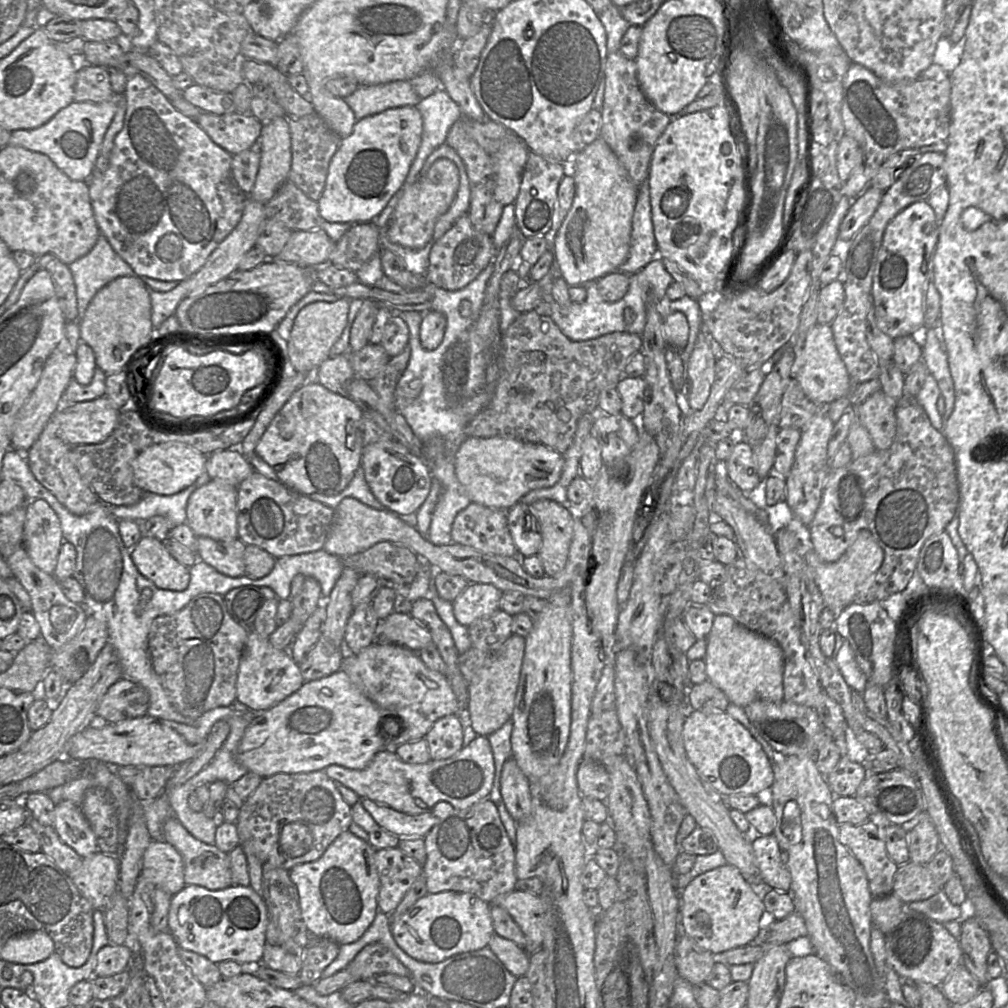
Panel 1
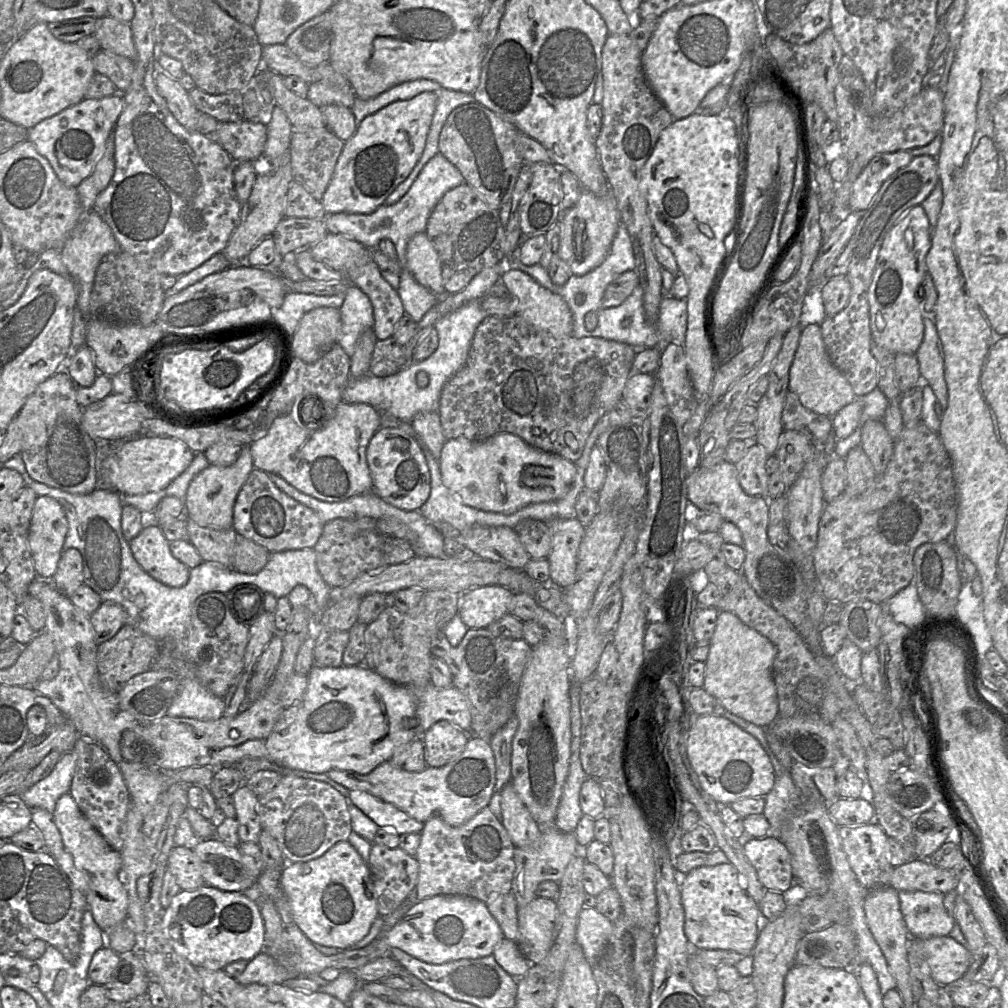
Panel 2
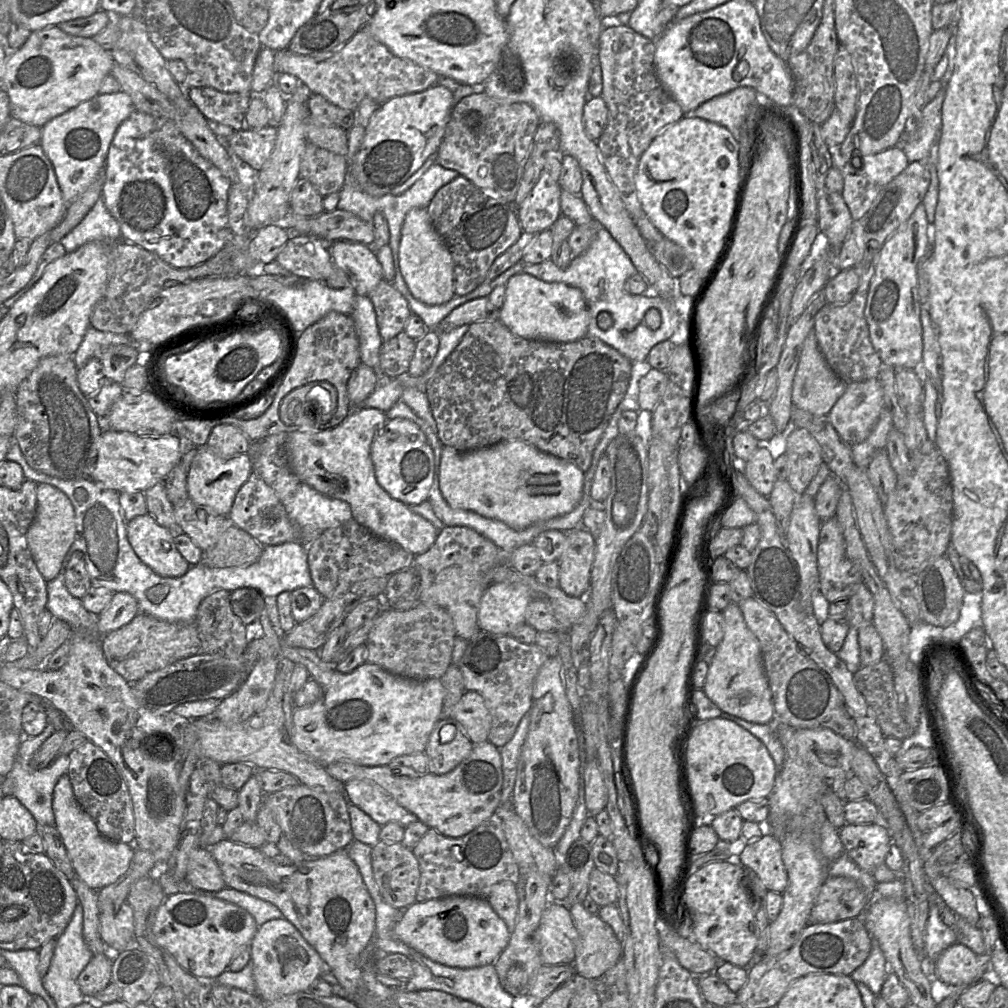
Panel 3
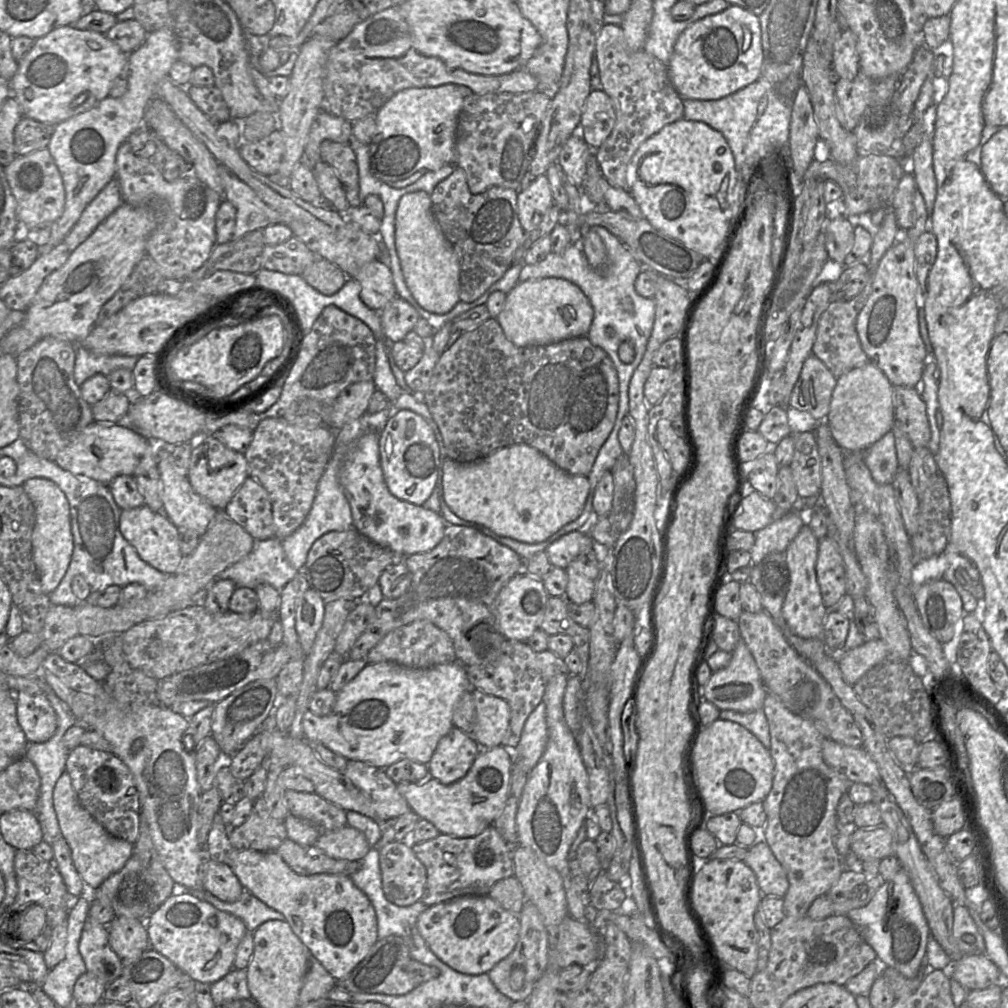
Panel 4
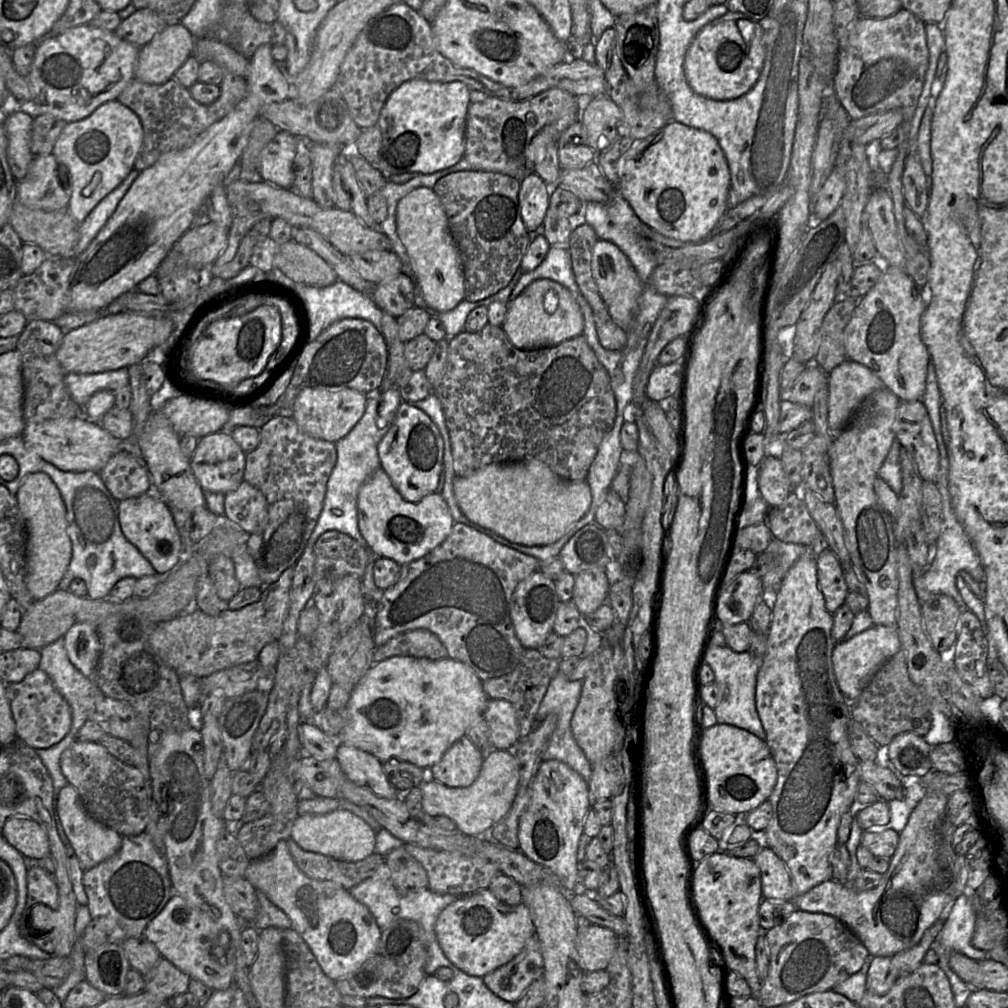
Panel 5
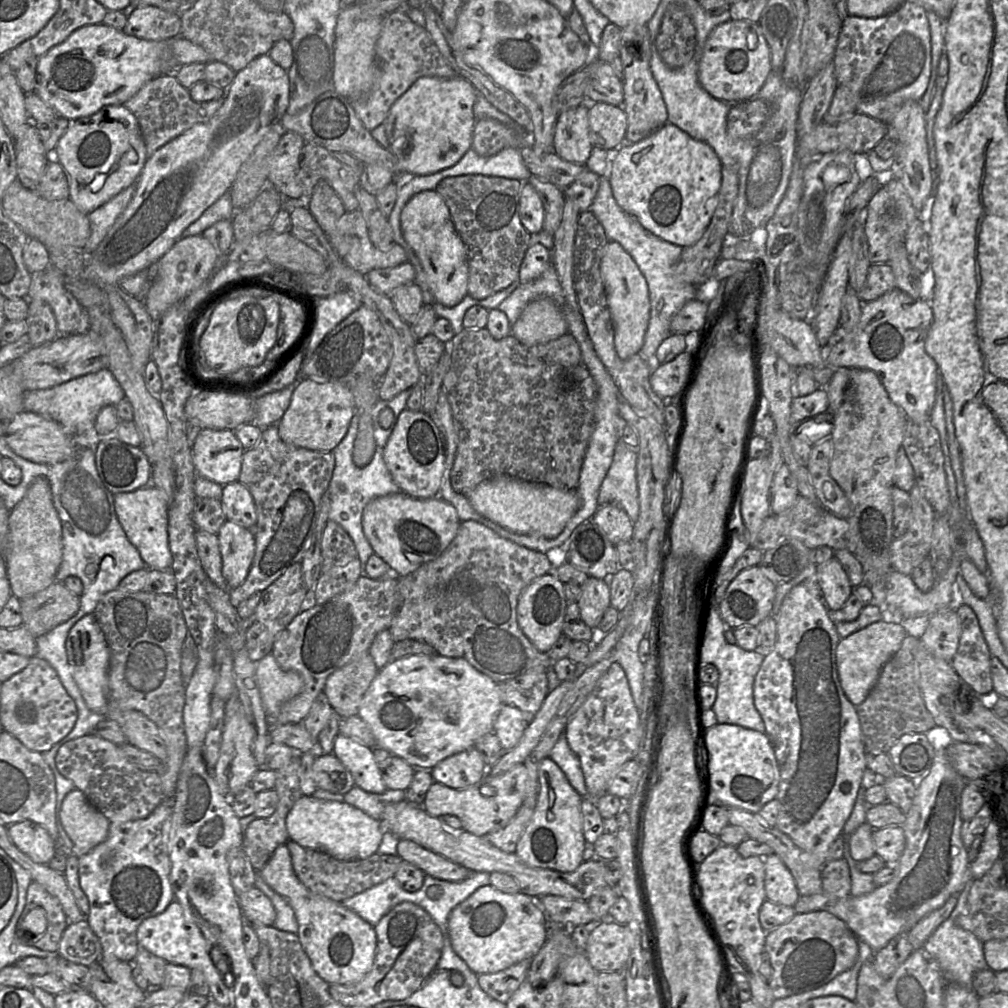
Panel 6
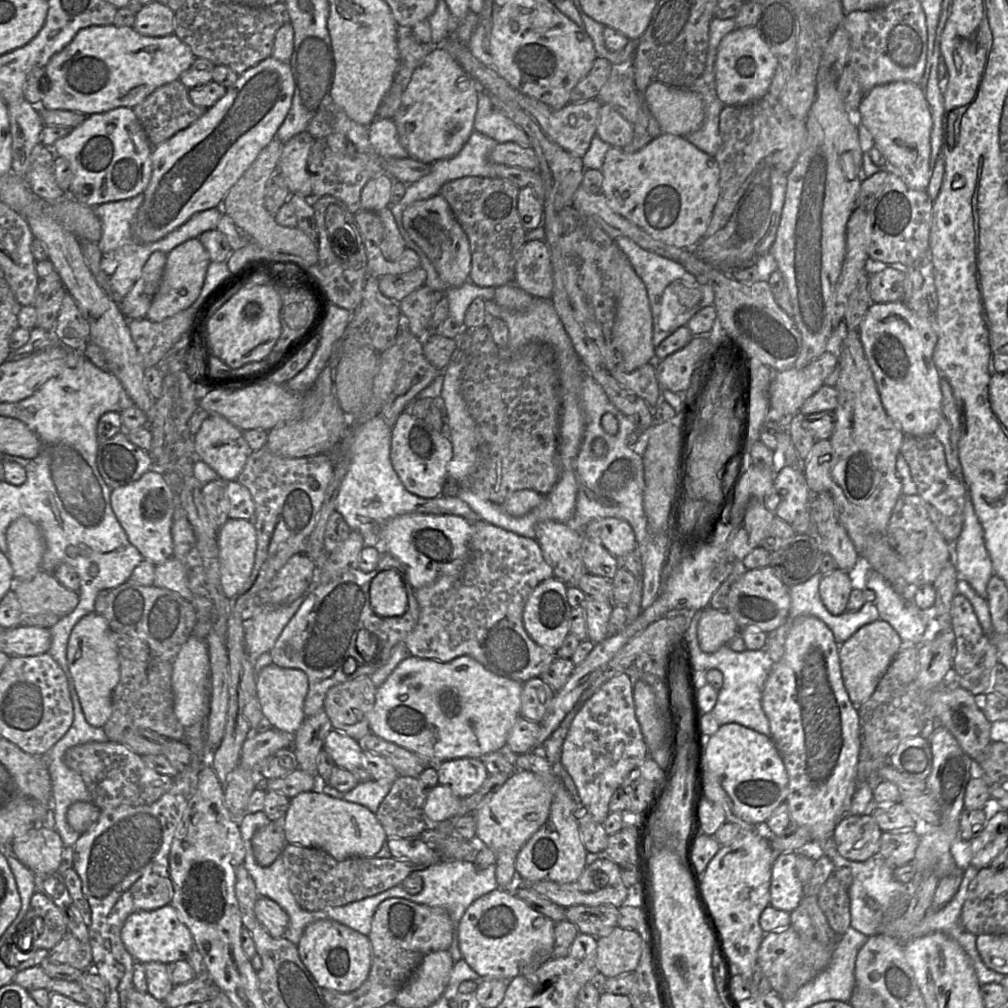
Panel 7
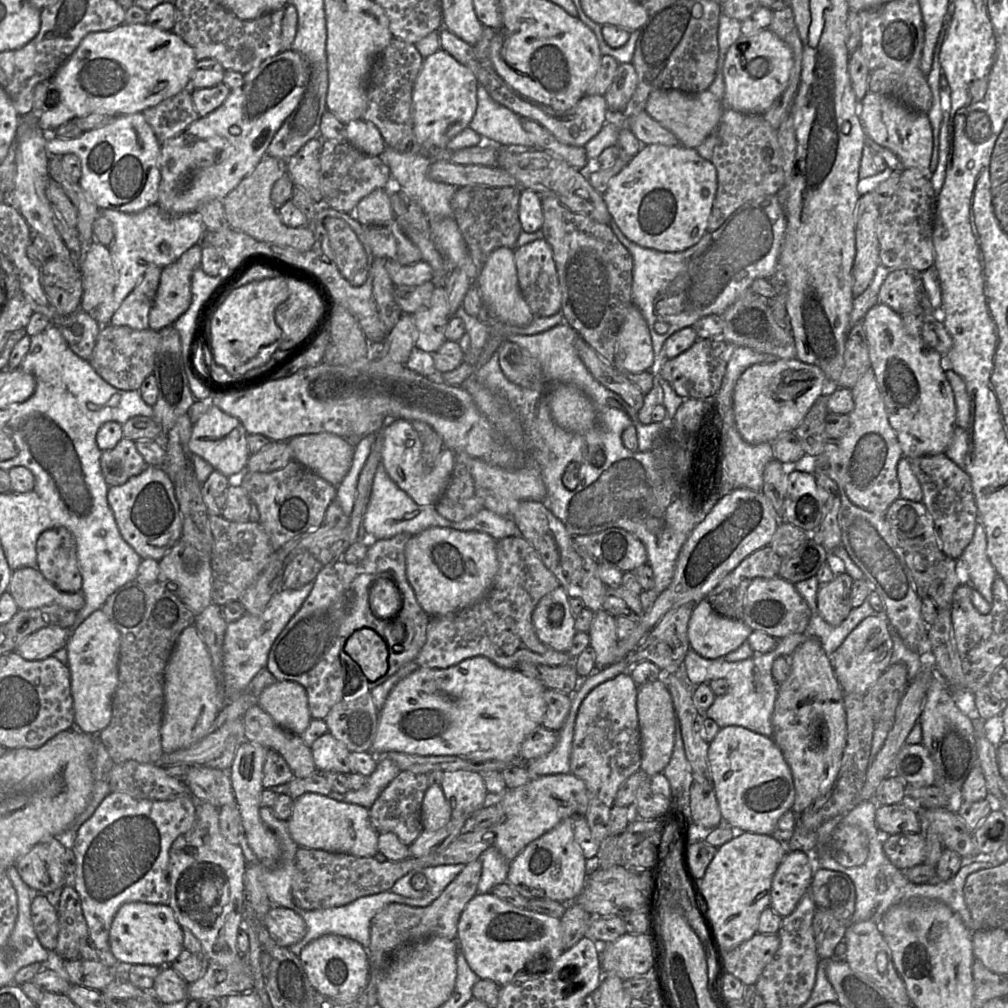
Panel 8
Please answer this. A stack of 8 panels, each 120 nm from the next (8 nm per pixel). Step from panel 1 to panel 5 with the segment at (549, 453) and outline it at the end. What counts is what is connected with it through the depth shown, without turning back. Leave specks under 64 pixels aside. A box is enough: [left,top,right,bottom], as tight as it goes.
[453,458,591,546]

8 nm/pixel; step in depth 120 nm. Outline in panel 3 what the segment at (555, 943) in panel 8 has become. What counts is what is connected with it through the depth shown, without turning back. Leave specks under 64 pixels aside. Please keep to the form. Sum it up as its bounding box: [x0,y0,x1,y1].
[394,896,511,968]

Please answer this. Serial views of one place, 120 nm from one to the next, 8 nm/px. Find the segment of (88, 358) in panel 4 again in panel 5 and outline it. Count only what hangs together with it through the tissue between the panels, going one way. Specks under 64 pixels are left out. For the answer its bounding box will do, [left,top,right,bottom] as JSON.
[64,367,129,408]

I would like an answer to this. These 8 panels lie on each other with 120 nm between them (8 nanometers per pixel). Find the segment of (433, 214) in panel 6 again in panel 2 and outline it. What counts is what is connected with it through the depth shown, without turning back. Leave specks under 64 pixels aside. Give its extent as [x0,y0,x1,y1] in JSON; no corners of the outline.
[406,232,446,295]

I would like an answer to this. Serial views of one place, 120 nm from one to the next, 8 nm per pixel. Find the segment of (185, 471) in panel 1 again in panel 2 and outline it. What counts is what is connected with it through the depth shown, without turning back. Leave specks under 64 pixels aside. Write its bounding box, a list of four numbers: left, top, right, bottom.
[105,436,195,496]

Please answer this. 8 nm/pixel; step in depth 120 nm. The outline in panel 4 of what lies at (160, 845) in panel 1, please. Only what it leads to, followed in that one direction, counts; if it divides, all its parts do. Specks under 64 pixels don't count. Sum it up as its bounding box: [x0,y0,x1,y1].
[203,859,245,902]

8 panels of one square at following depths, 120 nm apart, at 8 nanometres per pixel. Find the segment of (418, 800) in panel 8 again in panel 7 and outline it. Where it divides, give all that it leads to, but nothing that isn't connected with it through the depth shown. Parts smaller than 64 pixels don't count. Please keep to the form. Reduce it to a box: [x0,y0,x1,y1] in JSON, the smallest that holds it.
[375,776,434,838]

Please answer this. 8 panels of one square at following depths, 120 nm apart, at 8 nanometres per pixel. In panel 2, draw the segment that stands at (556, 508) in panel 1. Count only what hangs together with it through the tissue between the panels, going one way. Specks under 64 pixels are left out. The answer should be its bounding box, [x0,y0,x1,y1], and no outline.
[547,517,585,589]

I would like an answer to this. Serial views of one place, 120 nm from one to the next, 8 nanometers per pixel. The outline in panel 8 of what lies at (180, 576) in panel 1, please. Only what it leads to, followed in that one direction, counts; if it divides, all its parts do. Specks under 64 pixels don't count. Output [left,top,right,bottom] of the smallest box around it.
[107,465,182,561]

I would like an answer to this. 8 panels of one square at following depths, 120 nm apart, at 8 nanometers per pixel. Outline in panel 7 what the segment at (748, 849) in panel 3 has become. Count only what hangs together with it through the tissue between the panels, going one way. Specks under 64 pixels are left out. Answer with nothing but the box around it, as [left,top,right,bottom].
[770,852,804,912]

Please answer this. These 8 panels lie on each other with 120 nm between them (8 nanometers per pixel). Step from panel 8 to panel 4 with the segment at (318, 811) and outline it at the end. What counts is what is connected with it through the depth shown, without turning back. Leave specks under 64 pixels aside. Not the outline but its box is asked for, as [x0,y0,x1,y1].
[314,825,371,861]

